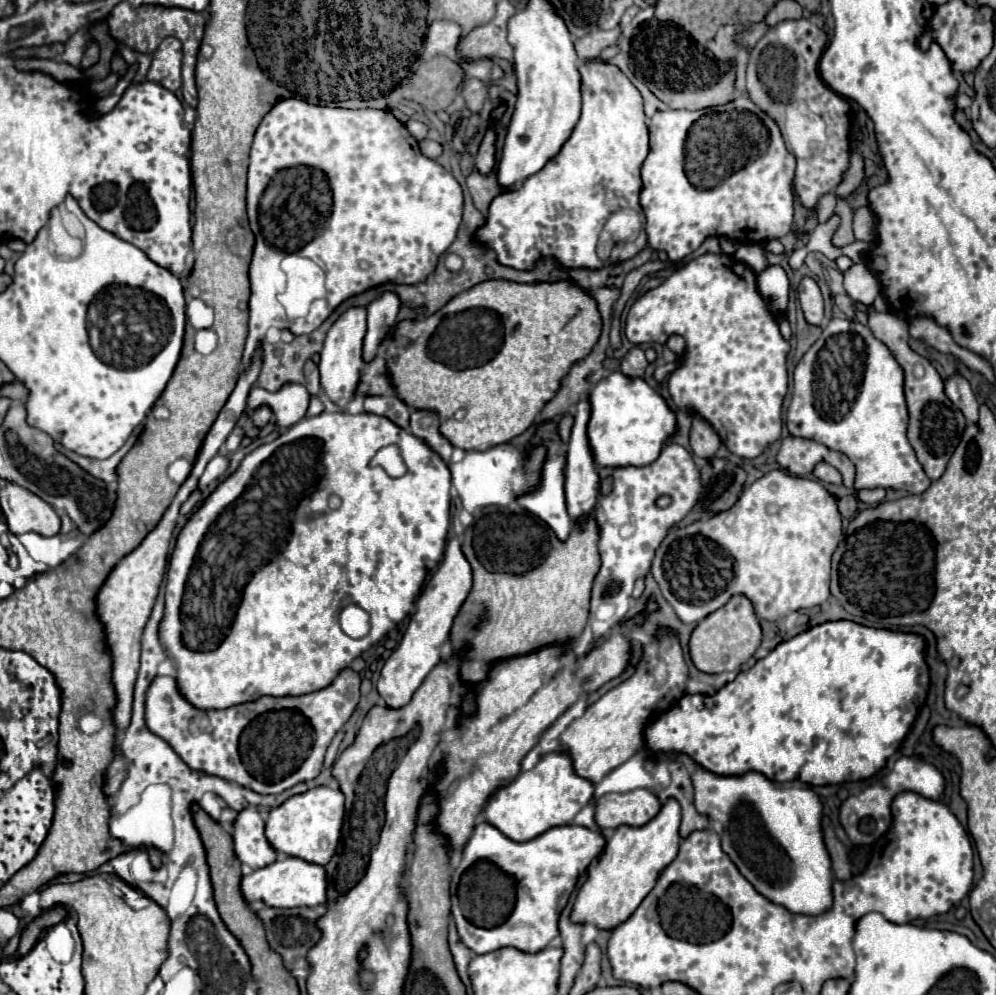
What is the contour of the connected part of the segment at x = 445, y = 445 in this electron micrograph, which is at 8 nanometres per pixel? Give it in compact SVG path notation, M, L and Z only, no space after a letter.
M413 409L411 411L411 431L413 431L413 435L417 435L419 439L423 439L433 451L437 451L443 461L449 461L453 445L439 433L439 425L431 425L429 429L421 429L419 423L417 423L419 417L421 417L421 411Z

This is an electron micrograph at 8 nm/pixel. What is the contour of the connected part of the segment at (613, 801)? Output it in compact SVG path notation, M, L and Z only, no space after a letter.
M649 789L611 793L595 801L595 823L601 829L615 829L619 825L641 827L651 821L659 809L661 803Z

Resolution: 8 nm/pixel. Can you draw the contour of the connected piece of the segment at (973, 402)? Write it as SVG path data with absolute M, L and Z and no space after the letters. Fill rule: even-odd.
M955 373L955 375L947 377L943 383L945 383L945 393L953 401L953 405L961 409L961 413L965 415L965 419L969 423L977 423L979 405L977 405L977 399L975 399L973 391L971 391L969 381L963 375Z

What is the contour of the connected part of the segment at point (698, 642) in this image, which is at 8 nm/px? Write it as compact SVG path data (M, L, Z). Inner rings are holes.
M735 595L727 605L717 609L715 613L707 615L693 631L689 649L691 649L691 659L697 669L703 673L723 673L723 671L735 671L739 669L761 645L763 633L761 633L761 623L755 615L753 603L743 597Z

